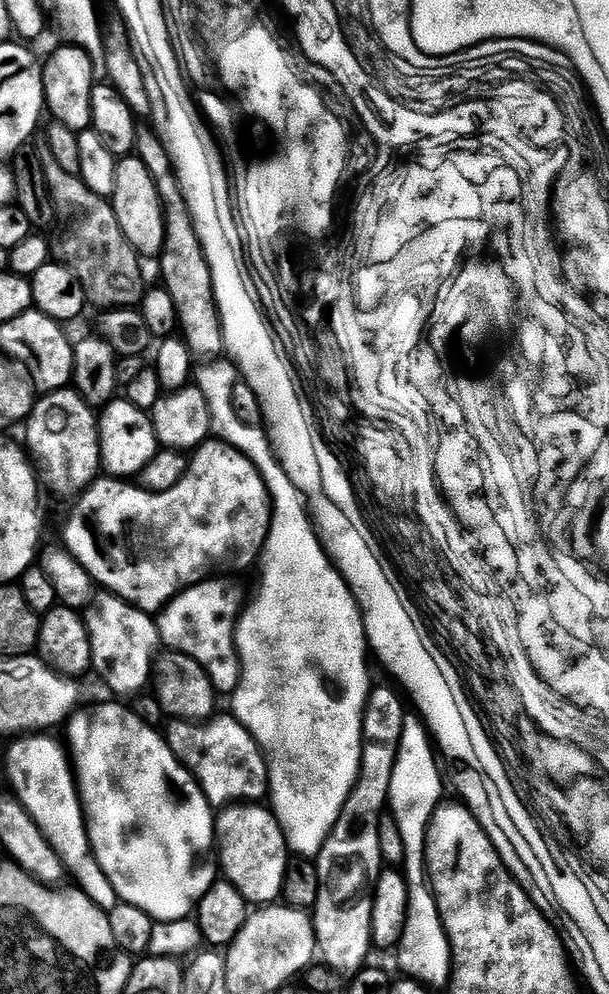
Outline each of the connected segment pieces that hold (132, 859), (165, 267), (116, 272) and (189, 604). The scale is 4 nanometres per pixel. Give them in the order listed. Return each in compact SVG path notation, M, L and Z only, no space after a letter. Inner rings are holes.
M100 704L93 712L84 711L77 711L67 721L68 740L66 739L66 744L70 749L70 760L74 765L74 775L78 781L80 803L84 806L84 819L88 826L88 841L92 844L92 855L96 857L98 866L102 866L106 878L110 878L117 897L123 903L138 906L156 922L187 920L195 913L196 905L204 897L206 890L210 890L210 886L218 879L218 860L213 852L216 843L214 809L209 804L208 799L204 797L204 791L200 789L199 782L192 777L191 772L172 753L167 739L161 733L159 736L142 717L135 716L130 709L123 708L120 704Z
M176 175L173 180L160 180L158 194L160 204L164 208L164 248L158 257L160 263L160 276L164 279L164 288L172 299L172 308L180 319L179 331L182 338L188 343L188 349L192 351L193 357L200 362L213 362L225 355L224 331L220 320L220 307L216 305L217 285L214 283L214 275L206 262L206 254L202 250L202 242L198 242L198 234L194 234L194 218L190 218L190 200L184 197L180 187L182 180Z
M47 146L41 147L39 154L56 207L56 224L60 228L59 259L82 282L87 303L99 310L139 305L144 296L144 276L140 273L142 260L126 234L122 234L111 203L94 194L79 175L62 170Z
M220 578L201 580L168 603L158 616L160 642L165 649L194 658L216 687L217 693L231 694L240 684L240 651L236 648L236 622L242 611L242 600Z

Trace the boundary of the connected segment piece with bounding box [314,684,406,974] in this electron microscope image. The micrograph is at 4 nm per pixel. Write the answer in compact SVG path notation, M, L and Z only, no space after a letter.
M380 684L368 693L368 701L364 707L364 745L360 759L360 773L350 790L350 798L346 798L346 806L342 806L342 814L338 814L338 822L333 826L332 833L319 845L314 857L318 870L318 902L314 909L316 925L316 943L319 951L324 952L324 960L332 968L340 972L355 974L365 967L368 951L373 951L372 942L372 898L376 891L376 880L382 871L380 855L380 817L388 808L388 791L390 778L394 772L394 762L400 749L400 739L404 729L406 709L401 693L395 687L387 688Z

